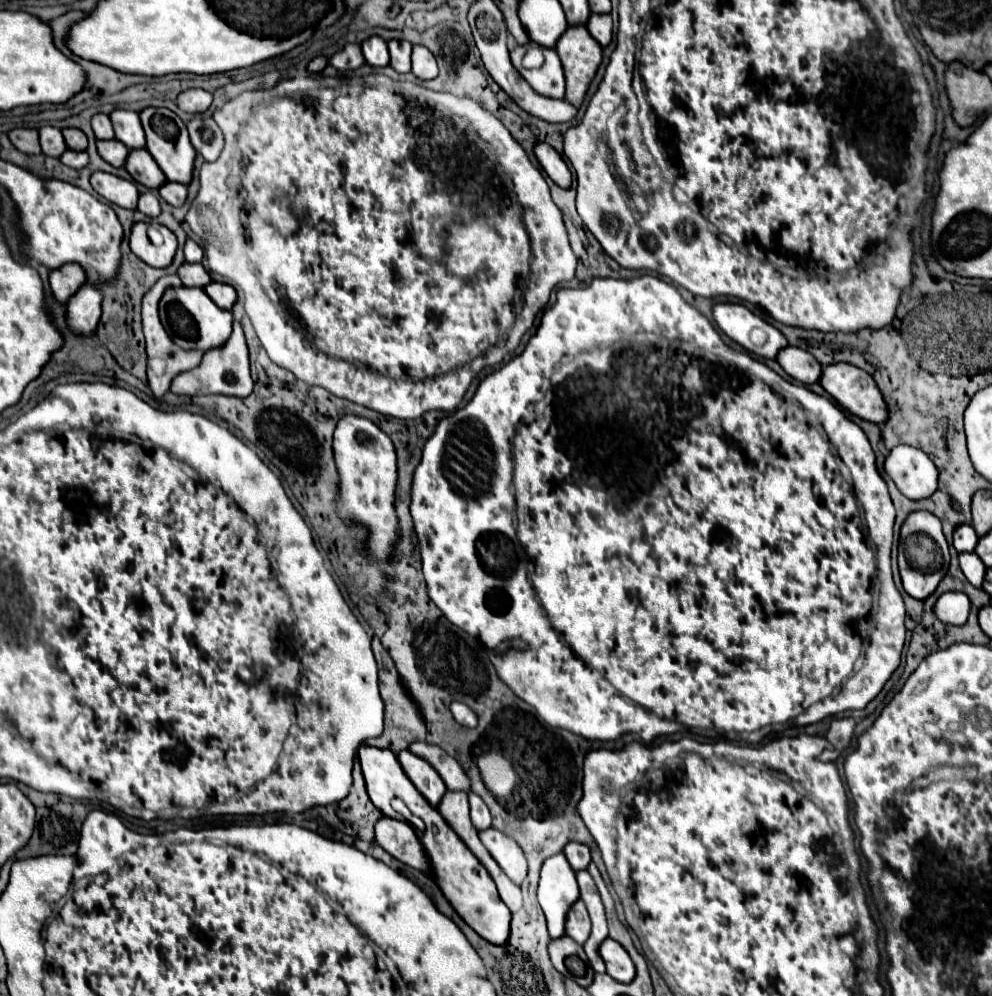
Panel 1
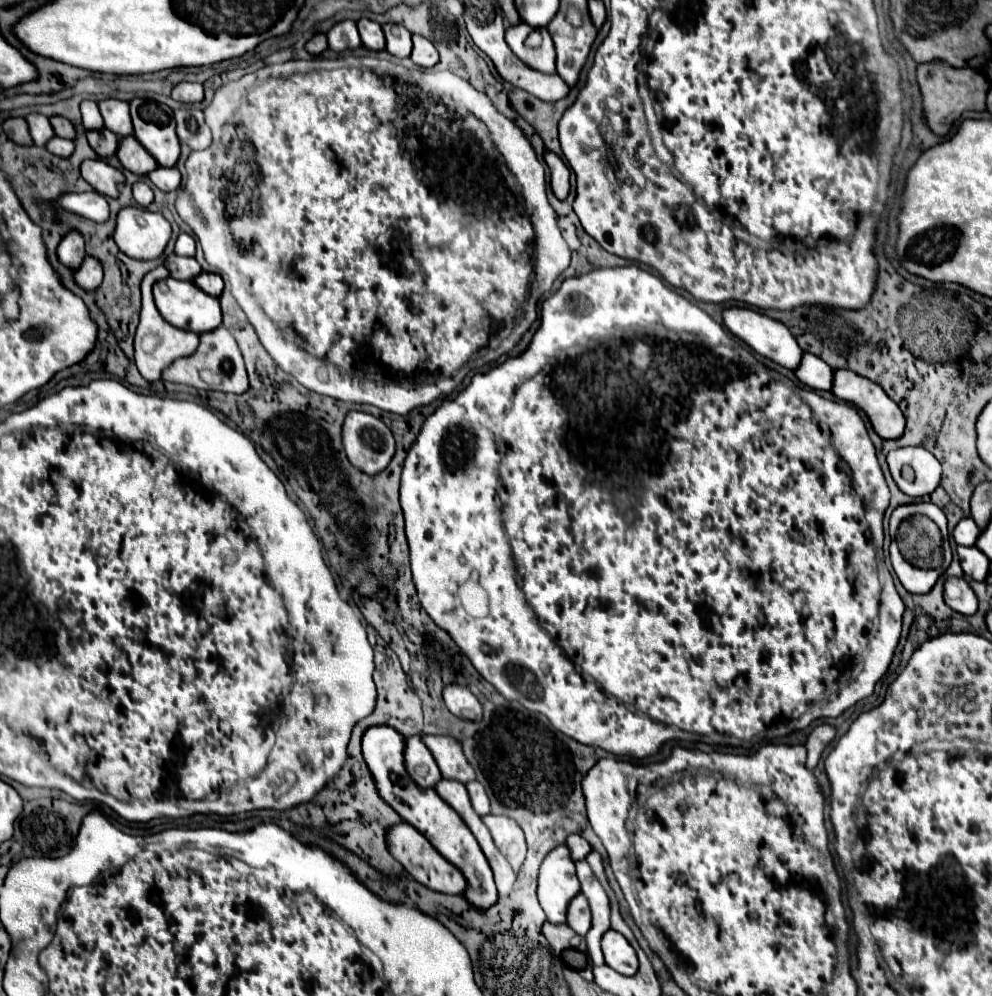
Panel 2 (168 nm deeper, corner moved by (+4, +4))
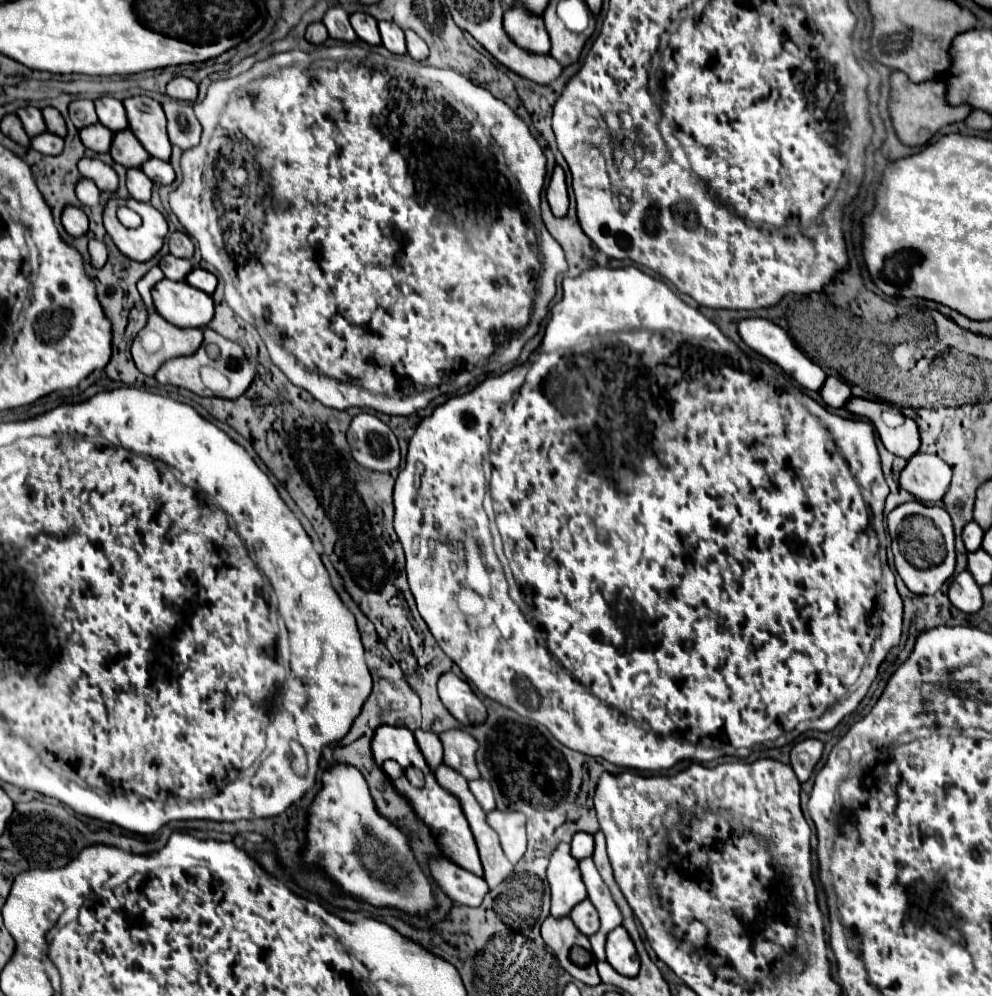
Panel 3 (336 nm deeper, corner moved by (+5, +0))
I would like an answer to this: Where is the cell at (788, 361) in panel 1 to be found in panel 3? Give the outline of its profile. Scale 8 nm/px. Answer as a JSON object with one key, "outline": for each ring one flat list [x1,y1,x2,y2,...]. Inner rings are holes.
{"outline":[[829,377,825,381,823,389,821,389,821,397,823,397,823,401,829,407,839,409,839,407,845,407,847,405,847,401,853,397,853,393,851,393,851,389,843,381,839,381,835,377]]}

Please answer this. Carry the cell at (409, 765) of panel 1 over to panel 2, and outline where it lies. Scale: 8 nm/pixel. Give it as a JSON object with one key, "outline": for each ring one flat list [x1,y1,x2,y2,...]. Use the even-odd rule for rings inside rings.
{"outline":[[420,735,410,737,406,741,404,749,404,765,408,771,408,777,422,789,432,789,436,787,436,781,442,779,438,765,428,751,428,747,420,741]]}

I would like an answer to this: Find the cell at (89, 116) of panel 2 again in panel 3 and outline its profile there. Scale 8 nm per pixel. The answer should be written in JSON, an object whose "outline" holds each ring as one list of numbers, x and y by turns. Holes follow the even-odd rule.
{"outline":[[75,99,69,103,69,117,77,129,83,129,85,125,97,123,97,113,93,107,93,101,89,99]]}

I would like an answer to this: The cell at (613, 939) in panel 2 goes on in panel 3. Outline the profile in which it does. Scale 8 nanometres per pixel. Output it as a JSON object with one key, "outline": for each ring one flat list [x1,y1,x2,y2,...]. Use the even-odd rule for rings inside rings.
{"outline":[[617,927,607,935,607,961,621,975,635,977,639,973,641,959,637,955,635,943,623,927]]}

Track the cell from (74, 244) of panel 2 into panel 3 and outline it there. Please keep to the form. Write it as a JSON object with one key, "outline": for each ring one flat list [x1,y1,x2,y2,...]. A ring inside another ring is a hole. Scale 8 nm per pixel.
{"outline":[[67,205,67,207,63,209,61,221,63,221,65,231,67,231,69,235,73,235,73,237,81,237,81,235,87,233,87,225,89,225,87,215,85,215,83,209,79,209,79,207,75,207,75,205]]}

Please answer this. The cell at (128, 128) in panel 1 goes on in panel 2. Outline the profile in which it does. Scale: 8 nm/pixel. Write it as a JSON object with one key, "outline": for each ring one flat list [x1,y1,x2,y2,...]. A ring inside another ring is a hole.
{"outline":[[106,99,106,101,100,101,98,105,100,105,100,113,104,117,104,127,106,129,116,133,118,139,134,135,132,121,130,121,130,111,128,111,128,103,126,101]]}

